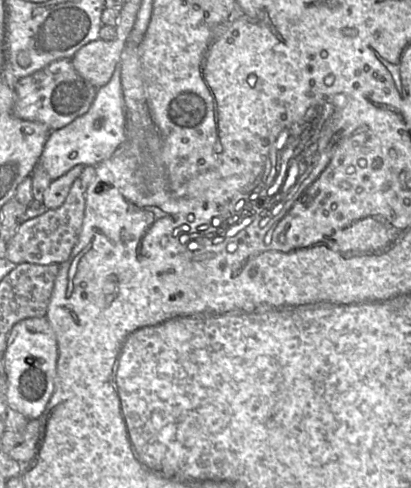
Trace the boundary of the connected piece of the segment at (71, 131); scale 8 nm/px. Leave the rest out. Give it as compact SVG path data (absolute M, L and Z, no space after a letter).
M120 65L107 84L97 90L88 111L63 128L51 131L38 164L55 180L74 166L96 166L108 159L126 140L125 110L121 87Z

